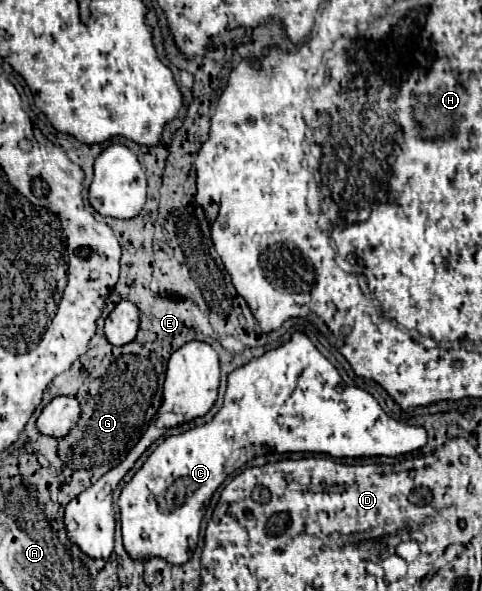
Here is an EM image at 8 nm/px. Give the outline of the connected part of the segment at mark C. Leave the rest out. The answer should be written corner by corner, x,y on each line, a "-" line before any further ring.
295,333
292,335
291,341
273,349
273,351
267,351
263,357
259,359
251,359
247,365
239,367
237,371
233,371
227,379
227,393
225,393
225,403
223,407
219,409
219,413
205,425
201,427
193,427
177,437
167,437
151,455
149,459
143,463
143,467
133,475
133,479
121,489
121,497
119,497
119,511
121,511
121,529
123,529
123,545
127,549
127,553
133,557
133,559
147,559
147,557
161,557
165,559
167,563
171,565
183,565
187,559
189,559
189,553
195,549
197,545
197,537
199,537
199,527
201,527
201,519
207,511
207,505
213,497
213,493
217,491
217,487
225,481
227,475
231,475
233,471
237,471
239,467
243,467
247,461
251,461
259,451
261,447
269,447
277,453
325,453
325,455
331,455
331,457
337,457
337,459
343,459
343,457
351,457
351,459
359,459
359,457
399,457
399,455
405,455
405,453
413,453
417,449
423,449
425,443
427,443
427,431
423,427
409,427
405,423
397,423
395,419
391,419
389,415
385,415
385,411
379,407
379,403
367,393
367,391
358,388
356,386
346,386
341,393
337,391
337,385
339,385
341,377
337,373
337,369
319,353
319,349
311,343
311,339
303,333

